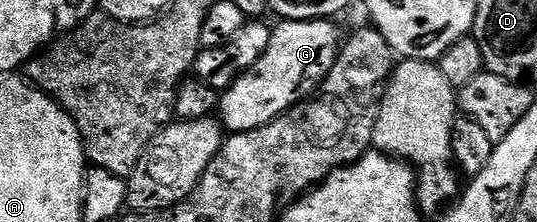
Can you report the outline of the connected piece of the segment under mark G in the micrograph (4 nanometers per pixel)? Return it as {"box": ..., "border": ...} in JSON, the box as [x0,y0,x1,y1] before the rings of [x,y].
{"box":[217,18,341,134],"border":[[[314,18],[308,22],[293,22],[283,20],[272,29],[269,48],[250,66],[244,74],[239,75],[226,90],[222,91],[217,107],[217,118],[224,131],[240,134],[253,128],[261,128],[269,124],[279,114],[286,114],[290,106],[294,106],[304,96],[310,96],[318,90],[320,84],[329,76],[333,64],[339,58],[341,37],[335,31],[335,22]]]}

